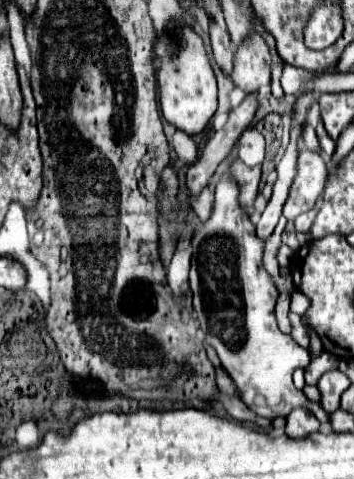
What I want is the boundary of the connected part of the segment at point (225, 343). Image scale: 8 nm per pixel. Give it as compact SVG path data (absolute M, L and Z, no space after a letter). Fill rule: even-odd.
M225 173L217 187L215 187L215 203L213 203L213 213L211 217L201 223L199 231L191 239L193 247L193 259L191 259L191 273L189 273L189 283L193 291L193 307L197 311L197 319L201 323L201 329L205 331L205 341L215 347L223 369L229 373L229 377L235 383L239 399L259 417L287 417L287 413L293 407L307 407L309 411L315 413L315 417L321 423L329 421L329 415L323 411L321 405L311 403L303 391L295 389L291 381L291 373L297 367L307 367L311 363L309 351L297 345L289 335L281 333L277 323L275 323L275 301L277 301L277 289L263 269L263 241L257 239L255 227L249 221L249 215L243 211L239 205L239 185L231 177L231 173Z

